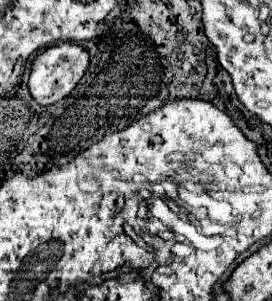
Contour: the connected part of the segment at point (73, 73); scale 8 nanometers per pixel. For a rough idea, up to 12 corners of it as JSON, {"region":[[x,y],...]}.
{"region":[[49,46],[31,64],[29,92],[63,100],[89,68],[85,48]]}

